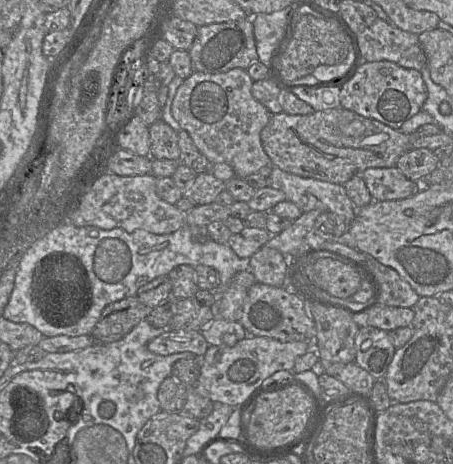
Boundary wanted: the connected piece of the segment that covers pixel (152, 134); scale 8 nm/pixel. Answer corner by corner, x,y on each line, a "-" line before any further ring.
162,119
149,126
150,157
179,160
178,133

